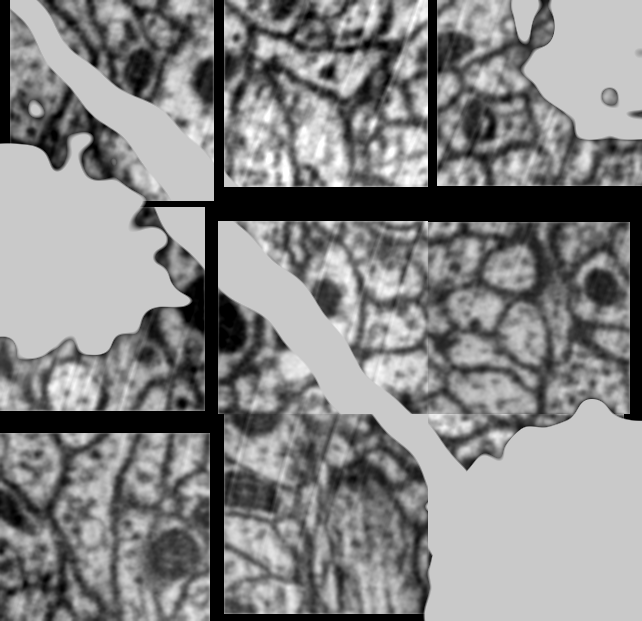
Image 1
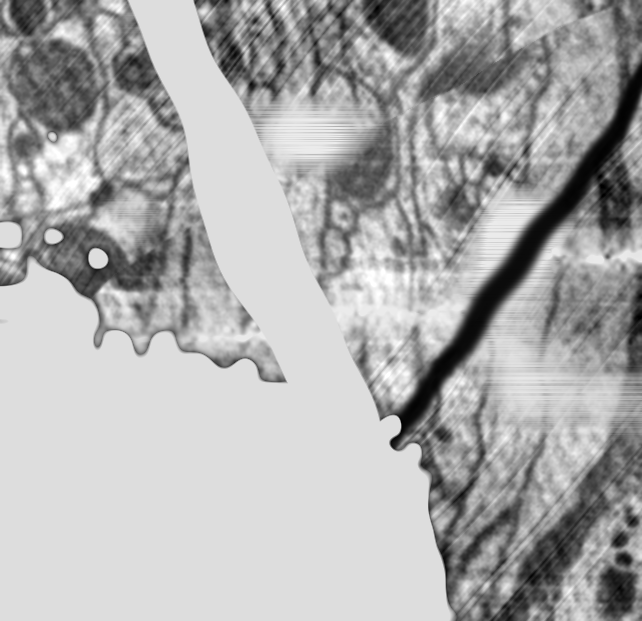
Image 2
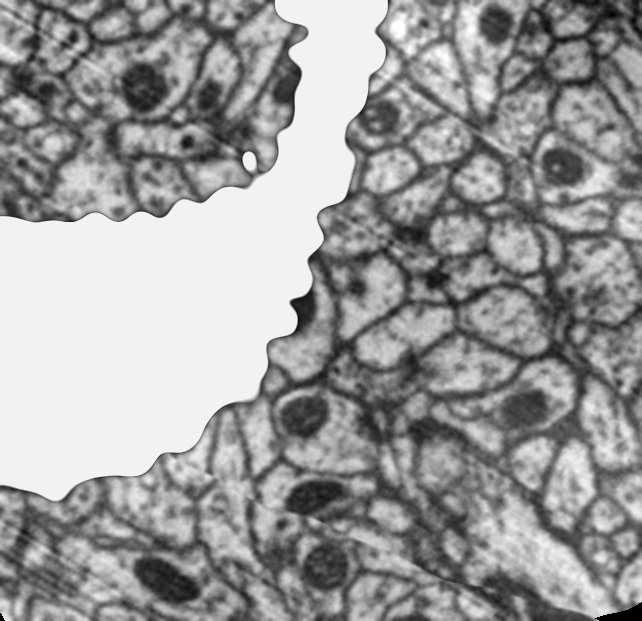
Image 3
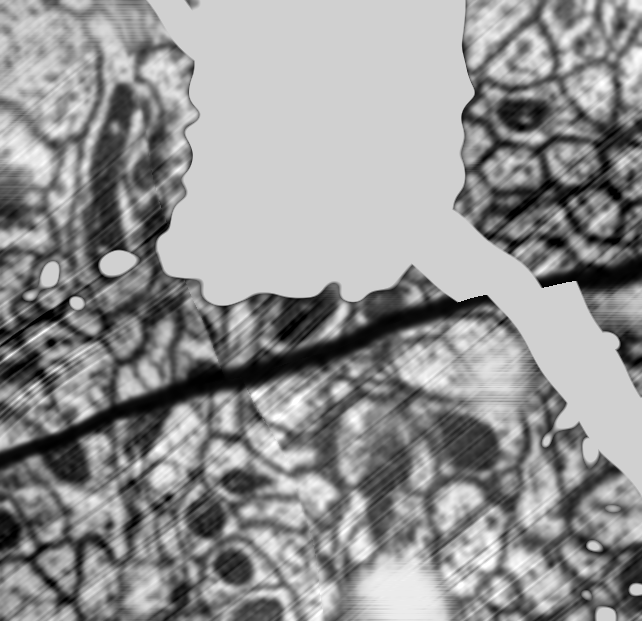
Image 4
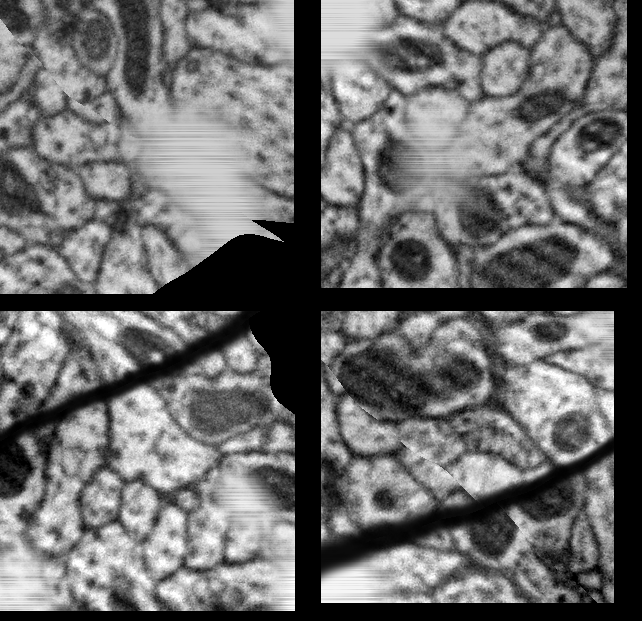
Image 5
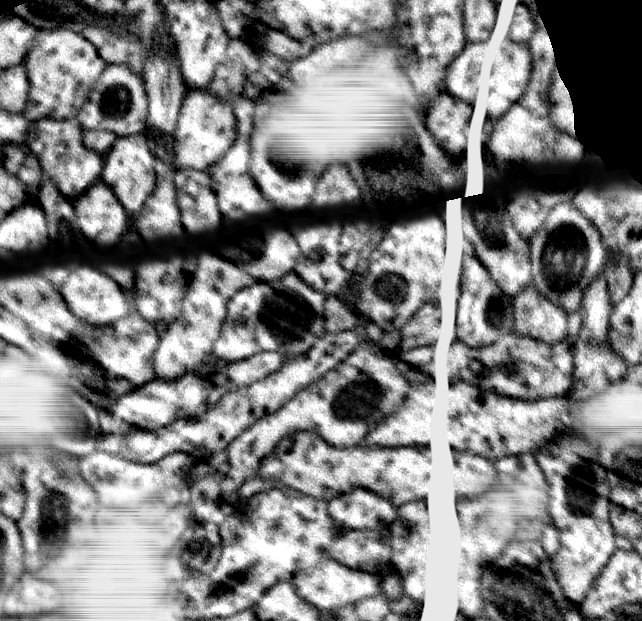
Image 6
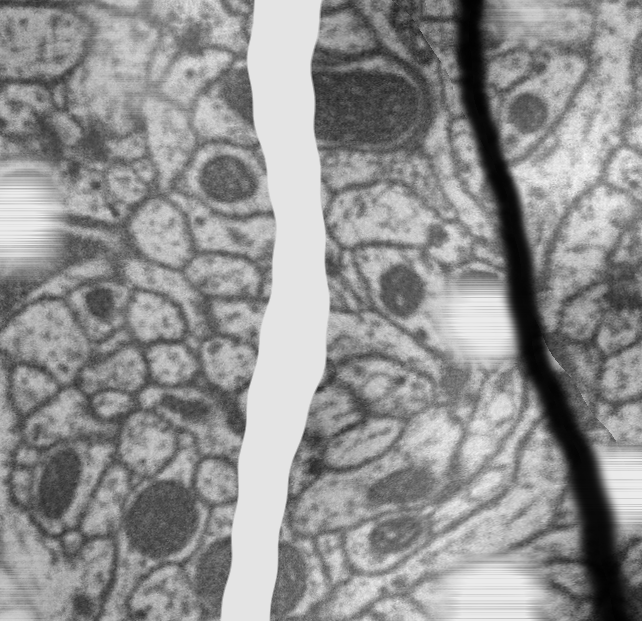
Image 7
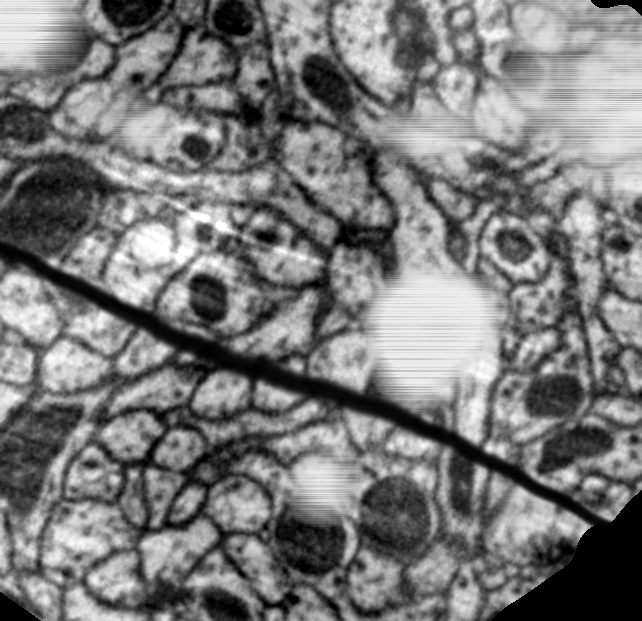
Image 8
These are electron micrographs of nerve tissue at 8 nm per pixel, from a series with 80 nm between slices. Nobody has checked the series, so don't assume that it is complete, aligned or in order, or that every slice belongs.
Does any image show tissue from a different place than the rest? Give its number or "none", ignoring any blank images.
2

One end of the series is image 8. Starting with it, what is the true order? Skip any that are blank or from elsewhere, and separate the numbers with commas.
8, 7, 6, 5, 4, 3, 1

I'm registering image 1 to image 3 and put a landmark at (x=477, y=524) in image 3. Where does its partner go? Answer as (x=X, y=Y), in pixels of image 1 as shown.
(x=364, y=593)

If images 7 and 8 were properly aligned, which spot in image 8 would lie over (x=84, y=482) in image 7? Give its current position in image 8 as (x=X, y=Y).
(x=232, y=578)

